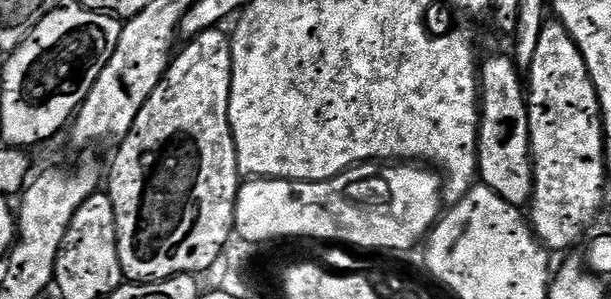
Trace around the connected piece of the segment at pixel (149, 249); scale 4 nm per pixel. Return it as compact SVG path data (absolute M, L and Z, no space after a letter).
M217 27L215 29L202 31L197 37L191 38L191 40L185 44L188 46L186 46L184 50L181 48L179 52L173 56L172 61L168 65L168 70L164 72L163 79L158 83L158 87L154 87L154 91L150 95L150 99L146 99L142 111L138 111L138 119L134 119L134 127L130 127L130 131L124 136L124 140L119 142L117 149L120 150L117 151L116 158L112 161L112 169L110 165L110 168L107 170L106 192L108 198L114 203L114 219L116 220L116 234L118 235L118 259L120 260L120 266L122 267L125 278L127 278L129 282L139 283L141 281L161 281L162 279L173 277L179 273L204 275L210 265L214 263L214 259L218 258L218 255L222 253L223 249L228 244L230 235L234 232L234 226L236 224L236 197L240 194L242 174L238 167L238 155L236 154L236 148L234 147L234 135L232 134L232 128L230 127L230 119L228 118L228 112L230 111L230 87L232 86L232 39L227 32L223 33L222 30L223 28Z

